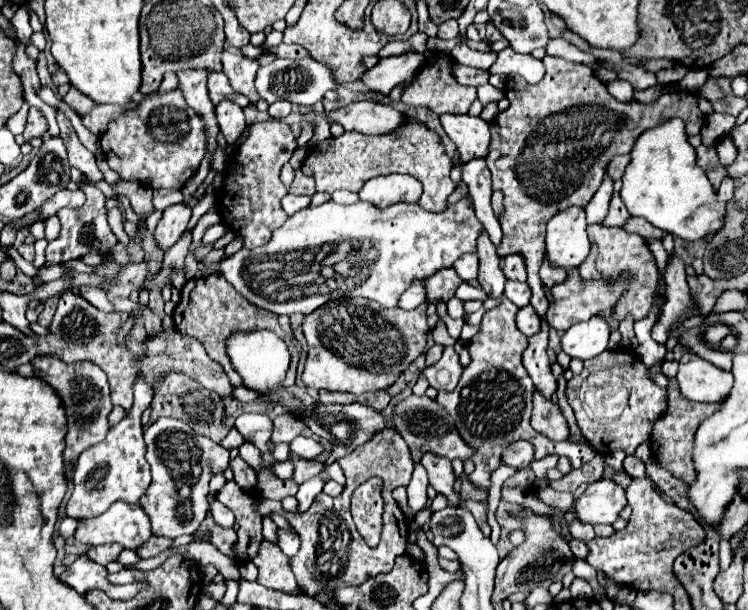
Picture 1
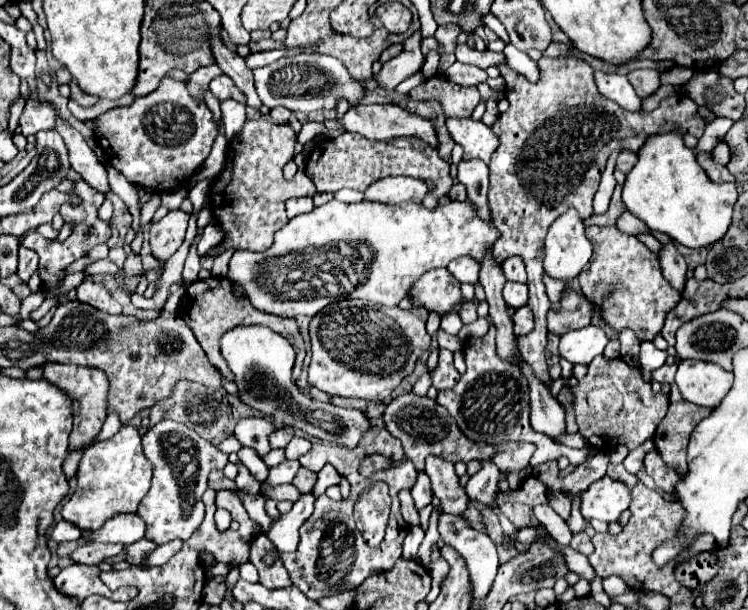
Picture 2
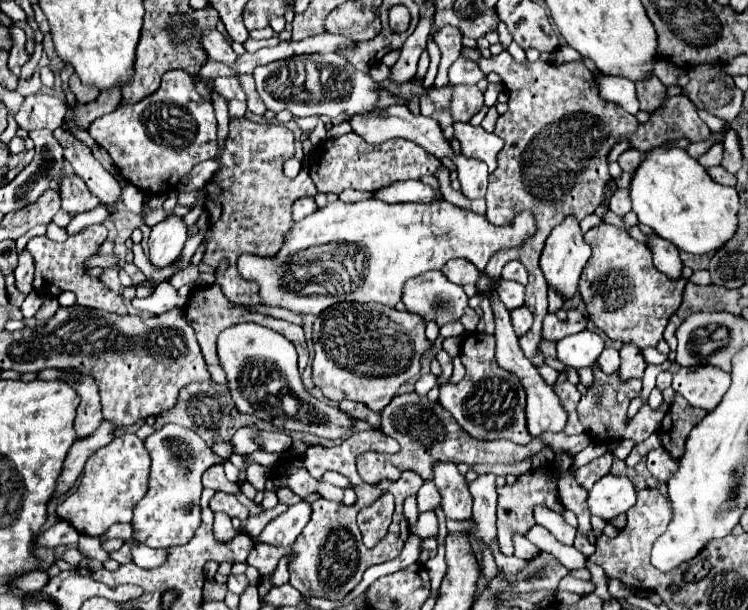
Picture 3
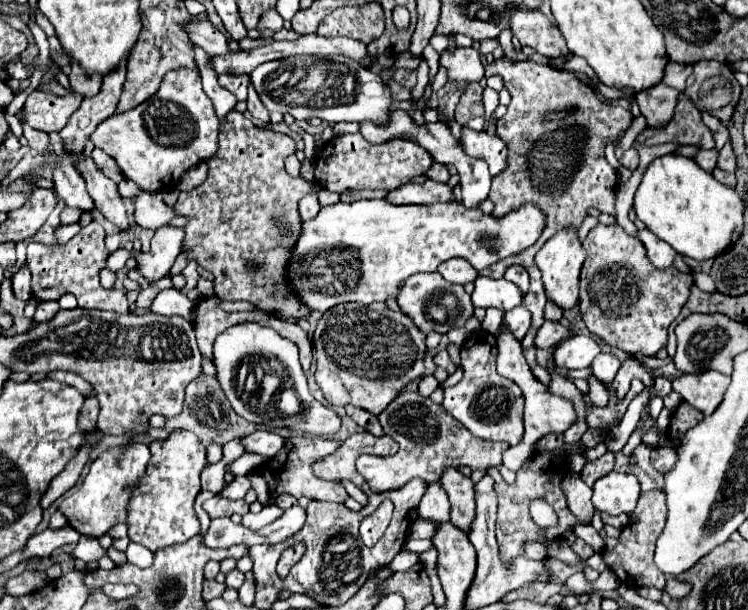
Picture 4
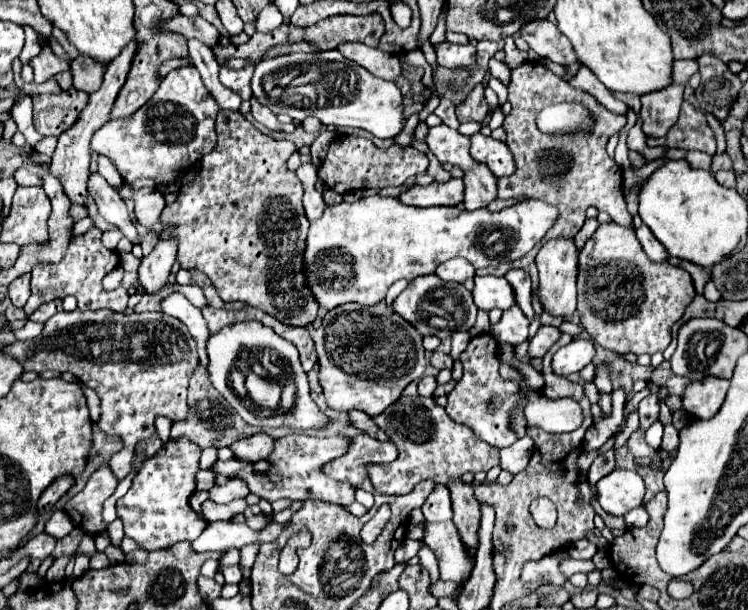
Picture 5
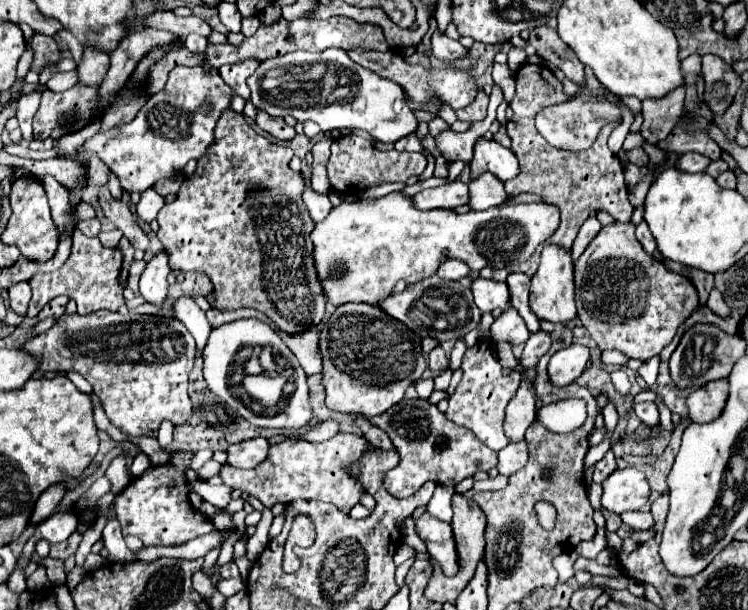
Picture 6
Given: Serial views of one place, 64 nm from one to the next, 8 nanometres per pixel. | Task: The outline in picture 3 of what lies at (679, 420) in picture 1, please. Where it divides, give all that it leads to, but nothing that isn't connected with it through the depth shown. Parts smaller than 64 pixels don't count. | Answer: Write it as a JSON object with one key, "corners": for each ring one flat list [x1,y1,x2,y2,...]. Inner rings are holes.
{"corners":[[676,394,674,404,662,420,660,440,672,458,680,458,684,454,684,440,688,432,706,416,704,410,690,406,680,394]]}

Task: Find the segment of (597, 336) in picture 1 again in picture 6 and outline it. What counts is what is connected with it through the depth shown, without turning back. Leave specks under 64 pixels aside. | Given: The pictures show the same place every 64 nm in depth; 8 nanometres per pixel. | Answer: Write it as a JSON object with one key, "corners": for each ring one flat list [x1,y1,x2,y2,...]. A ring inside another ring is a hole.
{"corners":[[570,344,568,348,558,350,548,364,548,380,556,388,564,388,584,372,590,352,582,344]]}

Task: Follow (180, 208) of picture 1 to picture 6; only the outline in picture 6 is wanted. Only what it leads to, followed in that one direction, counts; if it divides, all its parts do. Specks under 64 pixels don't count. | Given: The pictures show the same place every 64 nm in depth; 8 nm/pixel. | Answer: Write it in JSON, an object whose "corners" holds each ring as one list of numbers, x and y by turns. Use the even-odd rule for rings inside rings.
{"corners":[[160,252,154,256,140,278,140,294,148,304,154,304,156,308,162,308,166,296,168,296,168,282,166,276,170,274,168,266,168,252]]}

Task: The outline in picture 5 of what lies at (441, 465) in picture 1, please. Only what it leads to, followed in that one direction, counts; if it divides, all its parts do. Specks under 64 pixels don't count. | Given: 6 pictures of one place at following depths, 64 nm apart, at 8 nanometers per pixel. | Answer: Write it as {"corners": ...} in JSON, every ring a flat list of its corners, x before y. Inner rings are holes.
{"corners":[[460,480,448,484,452,494,452,522,458,528,458,534,468,550,468,554,476,554,478,550,478,528,480,528,480,504,476,504,472,484,464,484]]}

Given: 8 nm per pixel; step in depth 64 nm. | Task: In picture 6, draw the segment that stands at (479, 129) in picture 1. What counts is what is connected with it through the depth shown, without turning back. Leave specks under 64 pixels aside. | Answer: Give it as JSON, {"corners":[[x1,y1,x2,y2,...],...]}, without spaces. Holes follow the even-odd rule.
{"corners":[[480,138,474,146,474,158,470,162,470,178,476,180,484,172,492,172,496,178,506,182,520,174,520,164,512,150,500,146,494,140]]}

